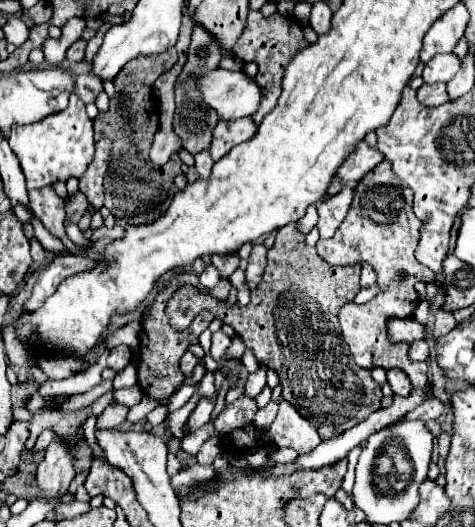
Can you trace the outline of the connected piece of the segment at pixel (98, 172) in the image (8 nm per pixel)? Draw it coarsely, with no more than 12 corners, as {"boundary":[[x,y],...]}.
{"boundary":[[111,141],[95,145],[95,159],[81,191],[99,211],[104,206],[104,178],[111,159]]}

